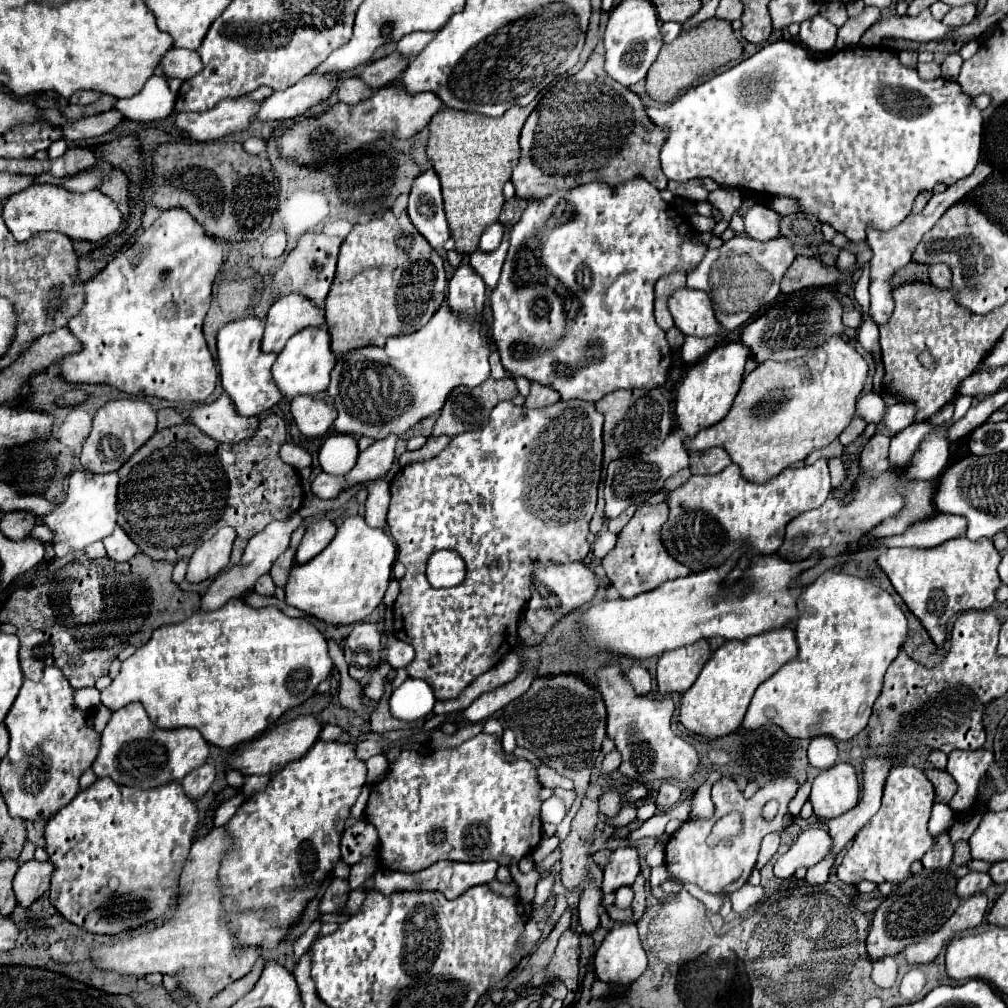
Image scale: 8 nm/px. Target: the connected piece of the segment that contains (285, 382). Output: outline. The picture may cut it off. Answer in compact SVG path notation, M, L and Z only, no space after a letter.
M310 326L288 340L288 344L278 354L278 360L272 366L272 376L286 398L294 398L298 394L318 394L328 388L334 362L336 356L330 350L330 334L326 326Z

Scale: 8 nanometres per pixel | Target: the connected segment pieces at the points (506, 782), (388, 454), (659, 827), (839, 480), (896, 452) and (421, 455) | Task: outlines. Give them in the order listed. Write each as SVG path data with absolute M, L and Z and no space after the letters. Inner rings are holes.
M482 732L454 750L436 750L432 754L402 750L390 764L388 774L372 788L364 814L378 830L378 856L384 870L420 872L438 860L496 860L502 866L510 866L528 856L542 840L540 788L536 768L530 762L504 760L504 752L496 736Z
M390 434L384 440L376 440L372 446L368 446L364 452L360 452L356 466L346 474L346 480L350 486L384 478L392 464L394 464L394 444L396 436Z
M658 812L656 816L652 816L648 822L644 822L638 830L630 832L630 840L640 840L640 838L646 838L646 836L652 836L652 838L660 838L664 836L664 828L668 824L668 816L666 812Z
M831 458L828 460L828 466L833 488L841 486L846 480L846 468L841 458Z
M918 422L918 424L912 424L908 426L902 432L894 434L892 436L892 442L890 442L890 454L888 454L888 460L890 460L890 466L906 466L906 462L912 458L912 454L918 450L920 446L920 440L932 430L934 426L928 424L928 422Z
M430 436L420 450L416 450L416 452L404 452L404 454L398 458L398 462L400 462L400 466L406 466L406 464L430 460L430 458L434 458L438 452L442 452L442 450L448 446L448 442L450 442L450 436L442 436L442 438Z

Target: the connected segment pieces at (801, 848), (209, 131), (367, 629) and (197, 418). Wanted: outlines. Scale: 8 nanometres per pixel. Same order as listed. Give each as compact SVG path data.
M822 828L804 830L798 840L774 864L776 878L790 878L800 866L814 866L832 850L832 838Z
M240 96L222 100L208 112L176 114L174 124L180 130L184 130L192 140L208 142L250 128L256 112L258 112L258 102L254 102L248 96Z
M354 624L354 630L344 644L344 656L350 668L350 676L354 680L364 680L368 676L368 670L380 664L380 650L380 632L376 624Z
M222 394L212 404L202 404L192 408L186 416L192 418L194 426L198 426L210 438L230 444L252 438L258 432L258 424L260 424L258 416L242 418L234 410L234 402L230 402L228 394Z

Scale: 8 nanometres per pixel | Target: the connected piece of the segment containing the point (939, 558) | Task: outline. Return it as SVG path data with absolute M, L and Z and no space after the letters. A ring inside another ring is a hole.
M960 536L960 538L952 538L944 544L940 544L936 548L928 548L928 550L920 550L920 548L886 548L880 554L878 564L886 572L886 576L890 578L896 592L902 596L908 610L922 622L922 626L928 630L934 644L938 648L942 648L944 642L946 642L948 620L954 614L960 614L962 610L988 610L994 604L994 600L996 600L994 594L1000 588L1000 578L998 578L998 572L996 572L1000 560L1002 560L1002 556L994 548L992 540L980 538L980 540L972 542L966 536Z

